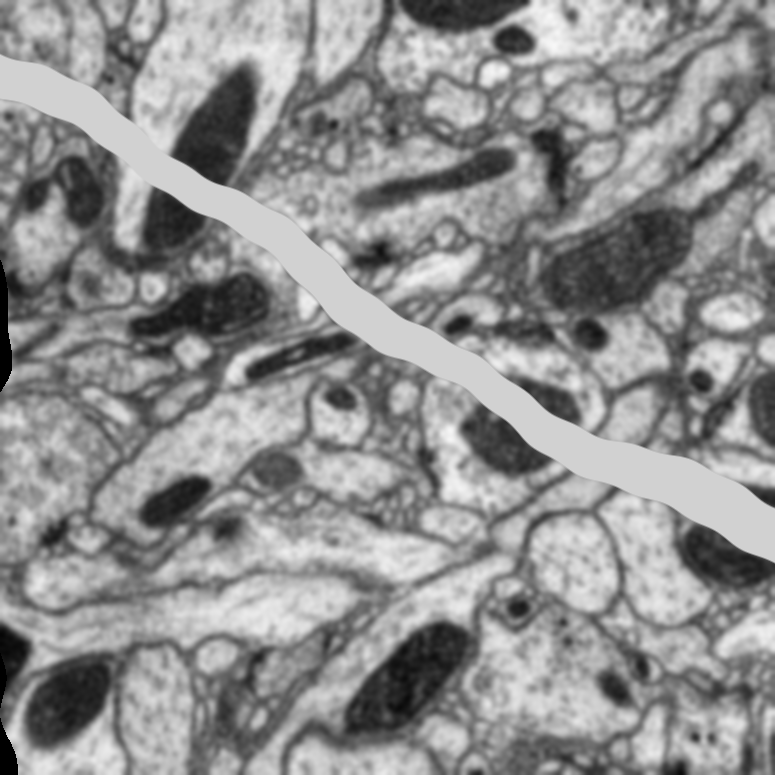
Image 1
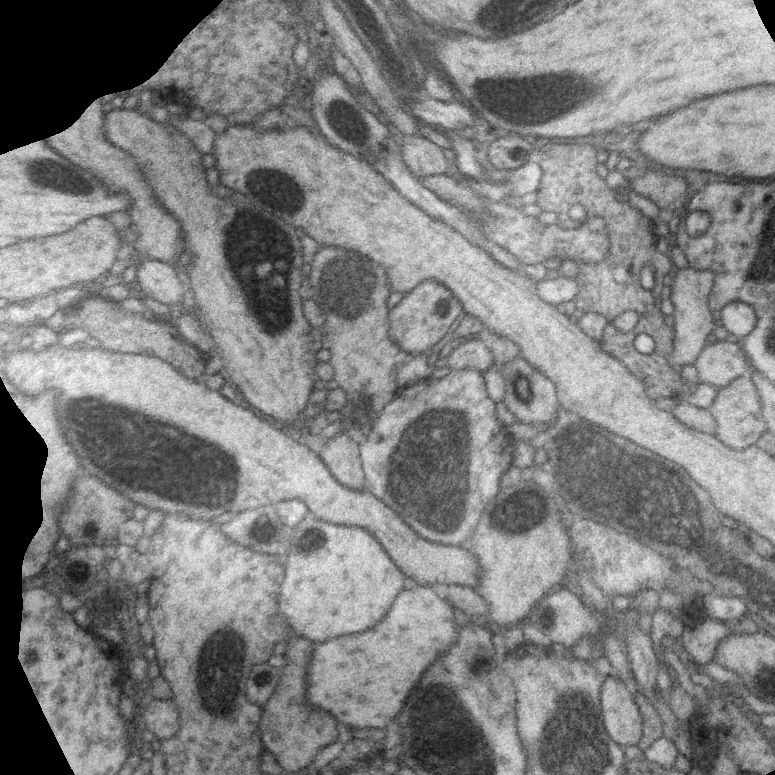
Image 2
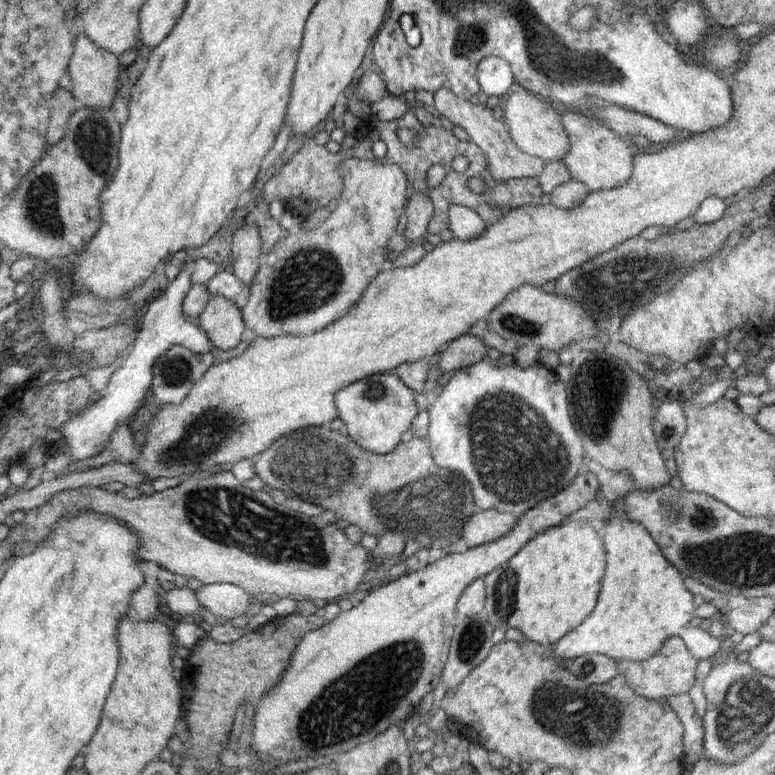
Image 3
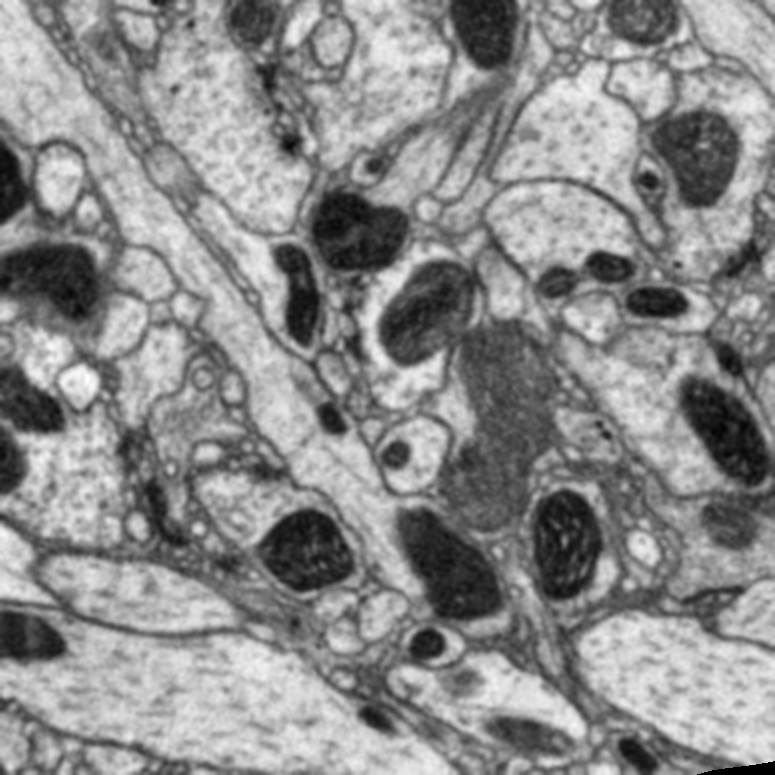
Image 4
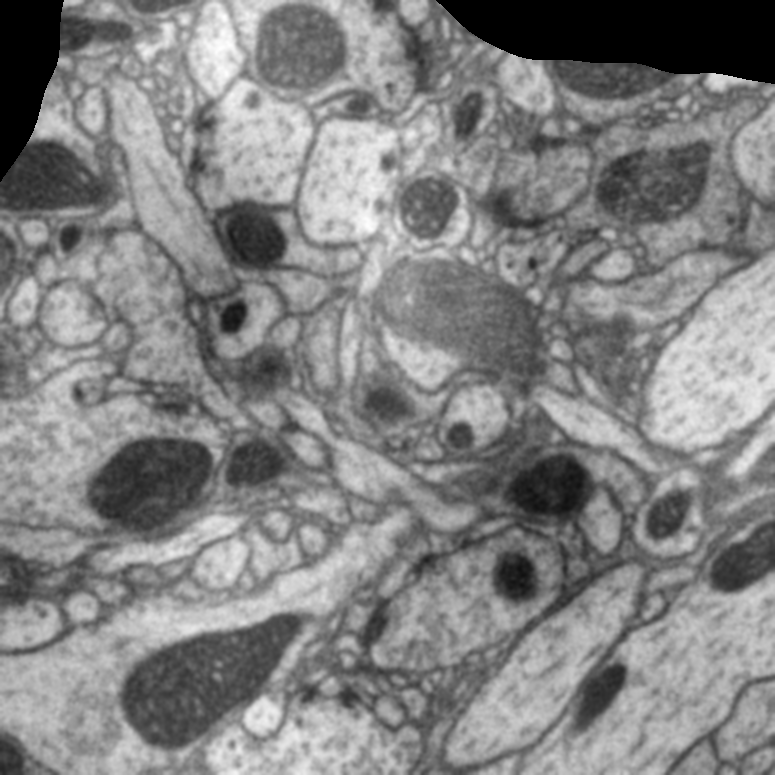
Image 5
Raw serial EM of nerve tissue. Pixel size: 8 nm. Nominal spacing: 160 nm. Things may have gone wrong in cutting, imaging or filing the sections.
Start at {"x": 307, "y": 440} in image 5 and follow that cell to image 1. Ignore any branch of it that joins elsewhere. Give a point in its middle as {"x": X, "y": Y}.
{"x": 404, "y": 396}

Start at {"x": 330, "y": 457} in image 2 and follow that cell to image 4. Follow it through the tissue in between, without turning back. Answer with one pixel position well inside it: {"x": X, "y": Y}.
{"x": 505, "y": 303}

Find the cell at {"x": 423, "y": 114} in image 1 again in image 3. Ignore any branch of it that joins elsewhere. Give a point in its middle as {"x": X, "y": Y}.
{"x": 493, "y": 137}

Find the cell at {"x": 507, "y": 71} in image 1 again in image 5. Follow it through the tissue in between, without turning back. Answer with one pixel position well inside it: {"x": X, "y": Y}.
{"x": 261, "y": 716}

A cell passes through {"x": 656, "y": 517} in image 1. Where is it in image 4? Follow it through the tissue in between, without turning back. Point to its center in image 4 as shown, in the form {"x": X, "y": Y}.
{"x": 573, "y": 129}

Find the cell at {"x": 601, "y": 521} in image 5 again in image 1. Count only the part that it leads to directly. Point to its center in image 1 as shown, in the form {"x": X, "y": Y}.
{"x": 193, "y": 349}

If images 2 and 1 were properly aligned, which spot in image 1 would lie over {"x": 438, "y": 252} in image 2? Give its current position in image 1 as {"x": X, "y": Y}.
{"x": 289, "y": 390}

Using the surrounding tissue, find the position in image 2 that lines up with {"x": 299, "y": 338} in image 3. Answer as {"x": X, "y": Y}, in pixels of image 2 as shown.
{"x": 460, "y": 232}

